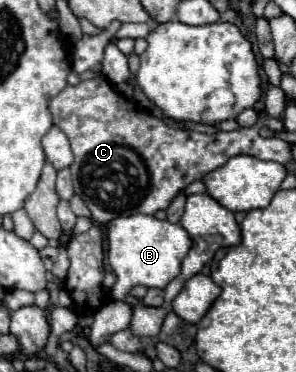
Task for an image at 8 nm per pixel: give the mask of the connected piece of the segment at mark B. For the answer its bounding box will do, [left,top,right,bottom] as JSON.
[108,214,192,300]

